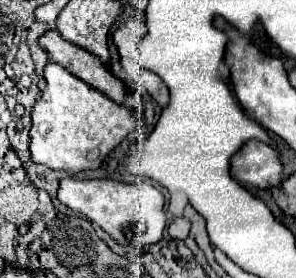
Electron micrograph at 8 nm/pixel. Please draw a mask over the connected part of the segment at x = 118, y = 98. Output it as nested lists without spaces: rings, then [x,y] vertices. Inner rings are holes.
[[[56,30],[46,32],[40,38],[40,44],[42,44],[44,50],[48,50],[52,62],[64,66],[68,72],[76,74],[86,84],[90,84],[96,90],[104,92],[114,102],[124,104],[124,100],[126,100],[124,82],[120,78],[116,78],[94,54],[90,54],[84,48],[78,48],[78,46],[66,42]]]

